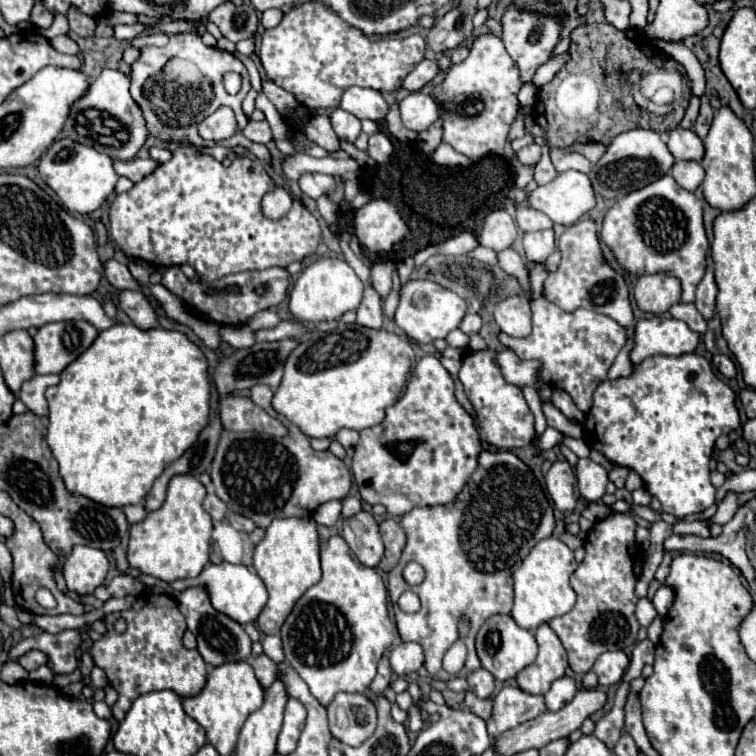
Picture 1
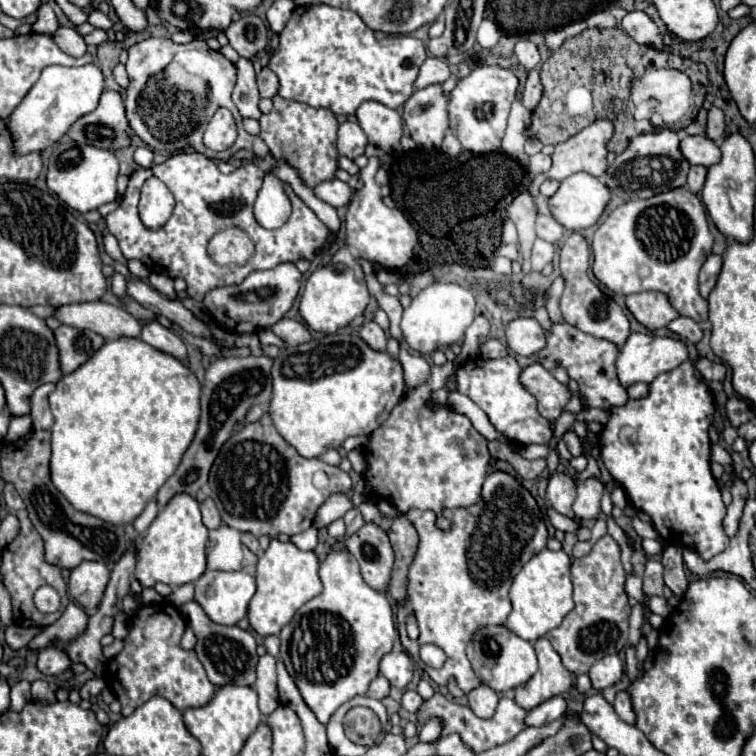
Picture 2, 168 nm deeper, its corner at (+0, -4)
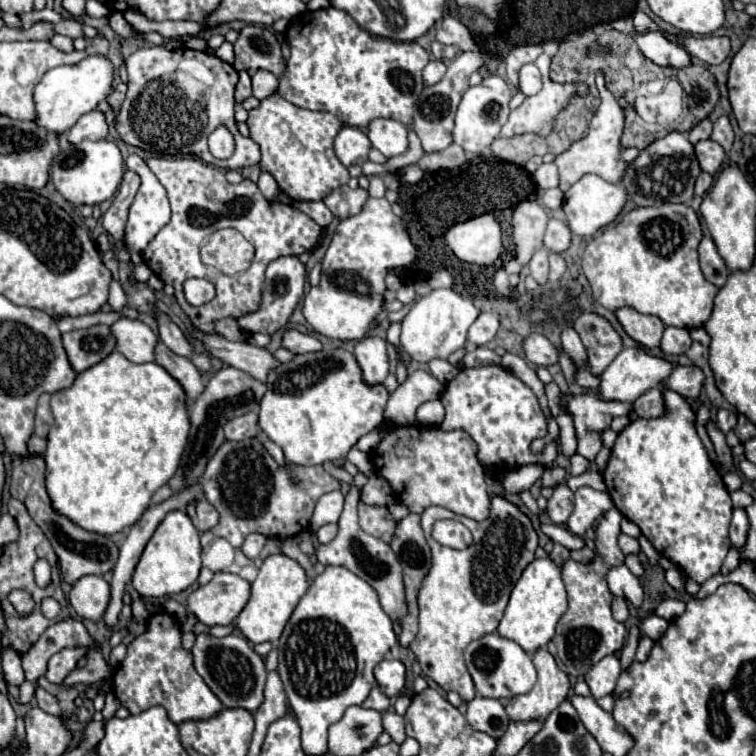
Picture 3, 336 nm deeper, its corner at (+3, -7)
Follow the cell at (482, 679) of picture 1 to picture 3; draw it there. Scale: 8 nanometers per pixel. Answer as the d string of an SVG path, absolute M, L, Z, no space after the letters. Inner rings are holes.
M476 696L472 702L468 702L466 720L474 730L486 732L496 740L502 738L502 734L510 724L504 706L498 700L482 698L482 696Z

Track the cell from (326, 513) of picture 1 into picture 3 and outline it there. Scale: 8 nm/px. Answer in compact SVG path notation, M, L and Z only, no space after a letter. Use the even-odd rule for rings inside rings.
M340 490L324 494L316 502L316 508L314 508L314 514L310 520L310 532L316 532L324 524L338 522L338 516L342 514L342 504L344 504L344 496Z

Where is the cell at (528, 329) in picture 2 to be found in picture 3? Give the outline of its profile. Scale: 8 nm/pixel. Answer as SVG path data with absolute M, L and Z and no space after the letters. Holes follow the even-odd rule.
M528 336L524 340L524 354L536 366L552 366L558 362L558 348L546 336Z

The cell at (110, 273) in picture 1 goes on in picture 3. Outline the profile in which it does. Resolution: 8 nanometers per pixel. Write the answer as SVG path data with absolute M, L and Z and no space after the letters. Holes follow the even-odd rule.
M196 330L196 338L204 342L206 350L220 358L222 362L248 372L250 376L254 376L260 382L266 382L270 370L278 368L280 362L266 350L266 348L258 348L252 346L248 342L230 342L224 336L206 336L202 332Z

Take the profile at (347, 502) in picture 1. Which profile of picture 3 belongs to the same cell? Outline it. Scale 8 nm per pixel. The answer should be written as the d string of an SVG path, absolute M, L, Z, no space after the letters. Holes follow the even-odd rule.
M326 524L326 526L322 526L322 528L316 532L318 542L320 542L320 544L328 544L328 542L336 536L336 532L338 532L338 526L336 526L336 524Z

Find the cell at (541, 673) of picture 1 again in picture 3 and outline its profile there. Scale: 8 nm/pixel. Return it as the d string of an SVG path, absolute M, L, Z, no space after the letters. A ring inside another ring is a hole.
M540 648L532 656L532 662L538 670L538 680L534 688L528 694L514 696L506 706L510 720L516 722L544 720L560 702L566 700L570 692L568 676L556 666L546 648Z

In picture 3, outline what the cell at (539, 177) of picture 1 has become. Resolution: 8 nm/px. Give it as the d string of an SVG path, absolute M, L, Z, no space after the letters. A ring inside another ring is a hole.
M552 188L552 190L546 190L542 194L542 204L546 208L550 208L550 210L560 210L562 208L562 198L564 198L562 190L560 188Z

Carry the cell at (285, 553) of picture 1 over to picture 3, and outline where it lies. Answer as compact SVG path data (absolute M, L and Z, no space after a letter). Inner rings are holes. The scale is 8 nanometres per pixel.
M284 554L268 556L262 562L256 580L252 582L252 596L250 596L248 604L236 618L236 626L240 628L242 636L252 644L276 642L280 638L290 614L294 612L298 600L308 592L308 586L310 584L306 580L306 572L300 568L298 562L286 558Z

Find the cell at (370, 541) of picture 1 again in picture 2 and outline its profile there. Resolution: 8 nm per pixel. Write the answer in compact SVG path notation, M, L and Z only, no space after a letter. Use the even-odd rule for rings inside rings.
M365 523L355 535L347 537L345 543L349 553L359 561L365 583L385 591L393 567L393 549L387 533L377 523Z

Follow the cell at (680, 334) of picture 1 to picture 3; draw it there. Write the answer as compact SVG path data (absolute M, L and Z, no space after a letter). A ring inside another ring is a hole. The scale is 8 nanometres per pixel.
M624 348L614 362L602 372L600 376L600 388L598 396L602 400L618 400L618 402L634 402L640 398L644 392L656 388L666 380L666 376L672 372L672 364L666 362L664 358L656 358L646 354L642 348Z

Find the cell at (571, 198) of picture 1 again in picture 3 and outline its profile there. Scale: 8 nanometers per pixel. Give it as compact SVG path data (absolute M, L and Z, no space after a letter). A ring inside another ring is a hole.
M586 174L582 176L566 194L564 194L564 214L568 220L568 226L572 230L572 234L578 236L592 236L596 234L600 228L608 226L610 222L614 222L618 218L618 214L622 212L624 204L628 200L628 192L612 182L602 180L600 176L594 174Z

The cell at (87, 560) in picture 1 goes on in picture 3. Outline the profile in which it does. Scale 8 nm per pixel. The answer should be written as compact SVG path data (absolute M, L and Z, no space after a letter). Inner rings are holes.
M82 576L70 592L70 604L80 618L100 622L110 602L110 584L102 576Z

